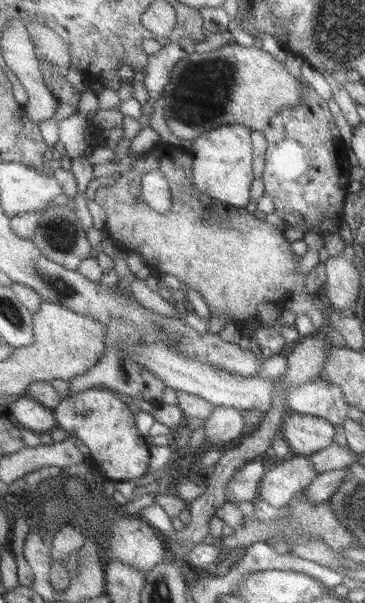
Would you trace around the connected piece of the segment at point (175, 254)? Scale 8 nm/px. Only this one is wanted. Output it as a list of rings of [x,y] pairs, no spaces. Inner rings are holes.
[[[157,142],[149,152],[138,155],[133,169],[119,175],[110,185],[103,185],[95,192],[95,201],[104,209],[106,222],[104,230],[126,251],[138,252],[153,269],[175,276],[185,286],[198,290],[208,302],[213,315],[232,316],[231,321],[239,324],[243,320],[254,319],[255,312],[263,302],[287,300],[289,292],[320,293],[326,281],[326,263],[321,261],[312,272],[300,272],[300,256],[291,250],[291,242],[285,238],[283,228],[259,219],[245,208],[231,206],[215,200],[194,187],[191,176],[194,170],[194,155],[188,146],[175,146],[167,142]],[[159,168],[170,182],[173,202],[167,212],[153,210],[143,198],[142,178],[151,170]]]

